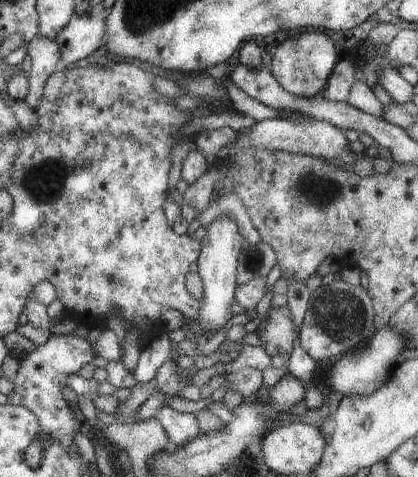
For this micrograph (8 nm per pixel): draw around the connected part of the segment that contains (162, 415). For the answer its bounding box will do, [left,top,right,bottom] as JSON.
[155,407,199,447]

